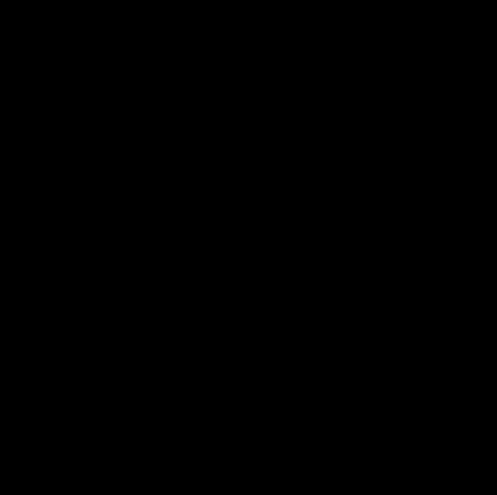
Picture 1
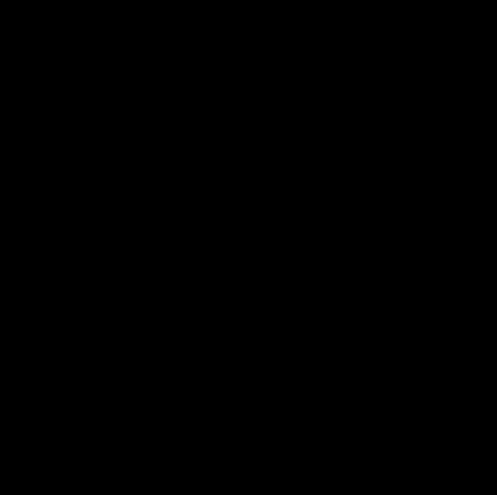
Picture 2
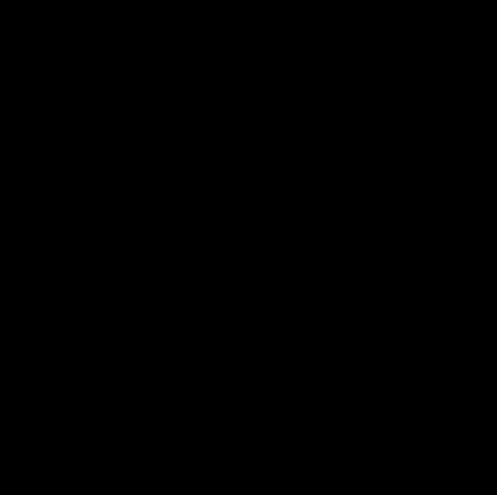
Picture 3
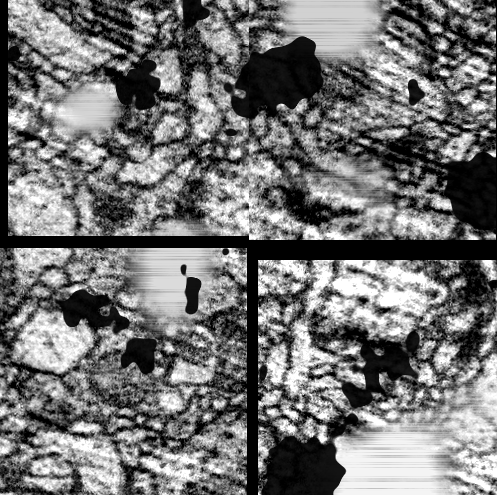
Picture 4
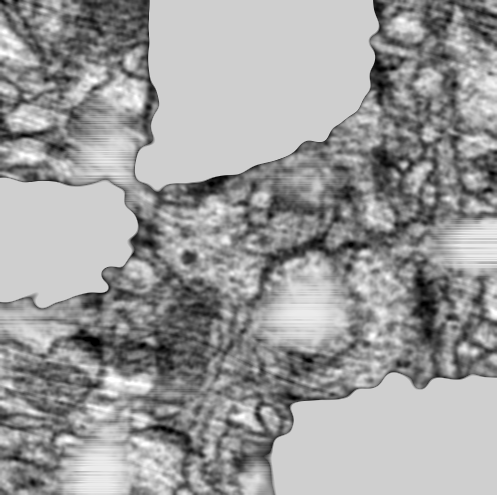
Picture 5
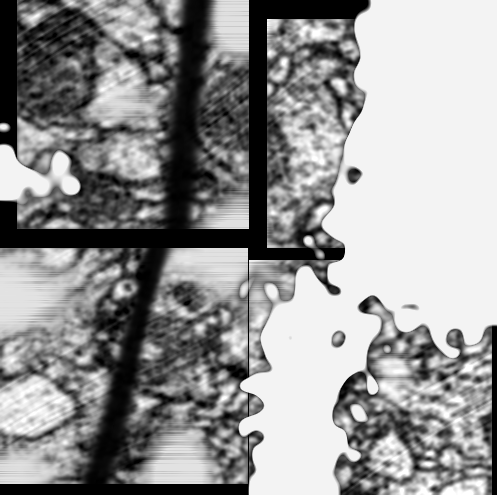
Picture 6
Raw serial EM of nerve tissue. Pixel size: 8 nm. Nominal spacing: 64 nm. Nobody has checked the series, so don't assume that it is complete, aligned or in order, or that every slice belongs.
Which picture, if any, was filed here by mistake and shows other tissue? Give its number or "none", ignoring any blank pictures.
none

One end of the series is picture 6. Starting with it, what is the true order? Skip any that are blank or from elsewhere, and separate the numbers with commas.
6, 4, 5

